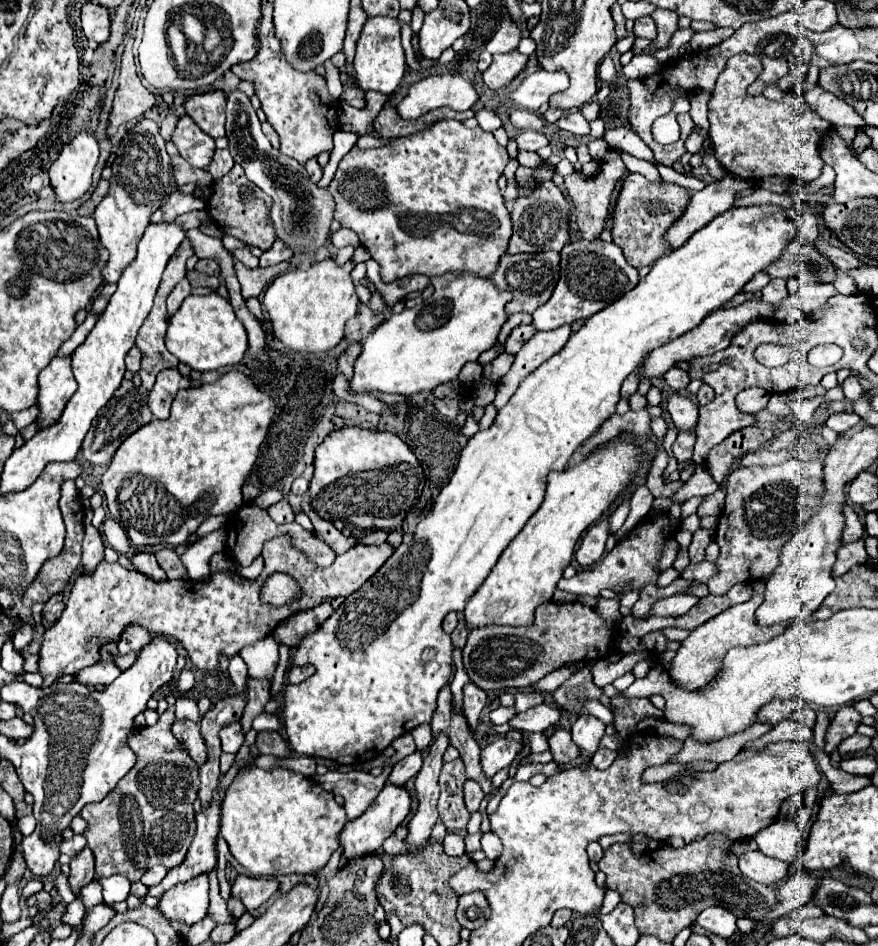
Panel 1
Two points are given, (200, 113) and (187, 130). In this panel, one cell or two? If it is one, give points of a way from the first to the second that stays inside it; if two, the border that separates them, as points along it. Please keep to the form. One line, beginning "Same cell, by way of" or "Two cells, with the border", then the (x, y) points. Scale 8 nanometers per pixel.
Two cells, with the border (185, 115), (190, 116), (208, 136), (215, 139)

